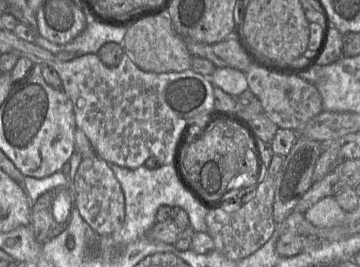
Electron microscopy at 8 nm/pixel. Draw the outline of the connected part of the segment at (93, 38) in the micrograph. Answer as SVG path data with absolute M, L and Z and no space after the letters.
M88 17L85 30L73 41L58 45L44 37L37 36L35 43L47 49L62 61L71 61L86 54L97 54L106 43L122 44L127 28L101 24Z

